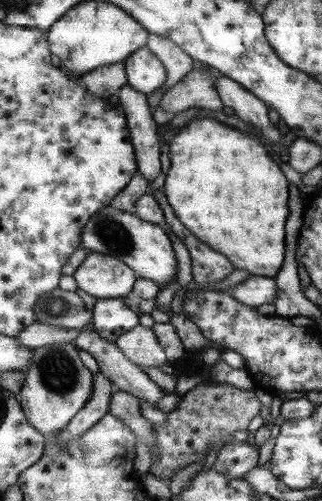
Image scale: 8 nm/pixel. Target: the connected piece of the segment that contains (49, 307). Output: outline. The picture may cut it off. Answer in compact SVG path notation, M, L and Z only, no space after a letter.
M60 288L45 293L35 309L37 322L63 329L86 328L93 318L92 311L87 309L81 297Z

